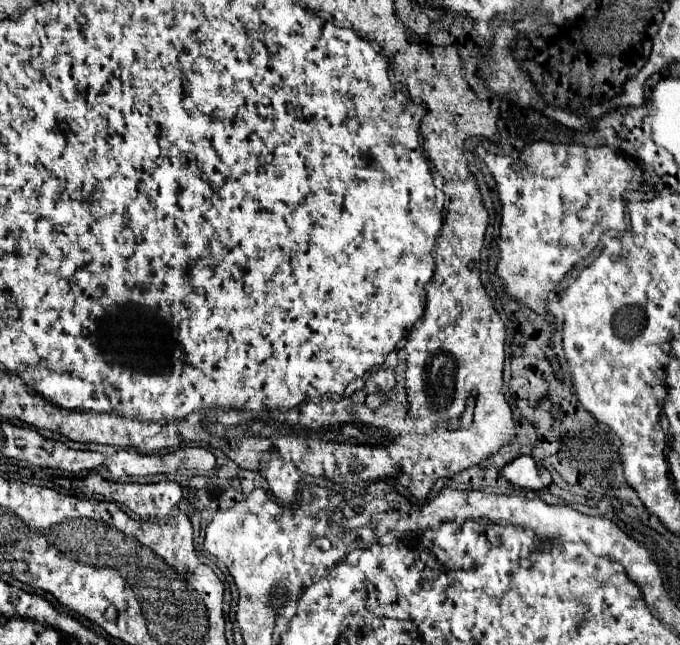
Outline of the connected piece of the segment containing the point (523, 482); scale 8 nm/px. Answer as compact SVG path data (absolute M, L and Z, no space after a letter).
M522 455L522 457L514 459L512 463L508 463L502 469L502 477L508 479L516 487L524 487L524 489L532 489L532 491L546 489L552 483L552 477L550 477L548 469L538 465L528 455Z

